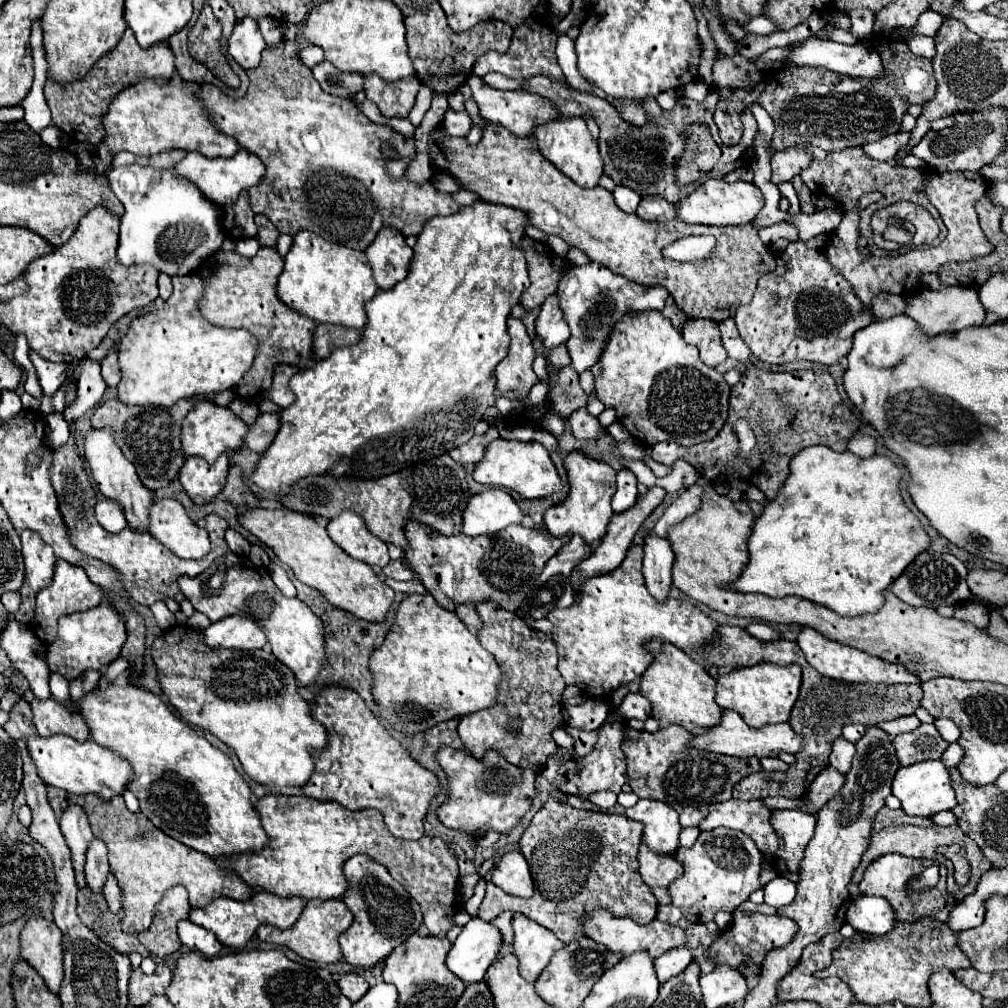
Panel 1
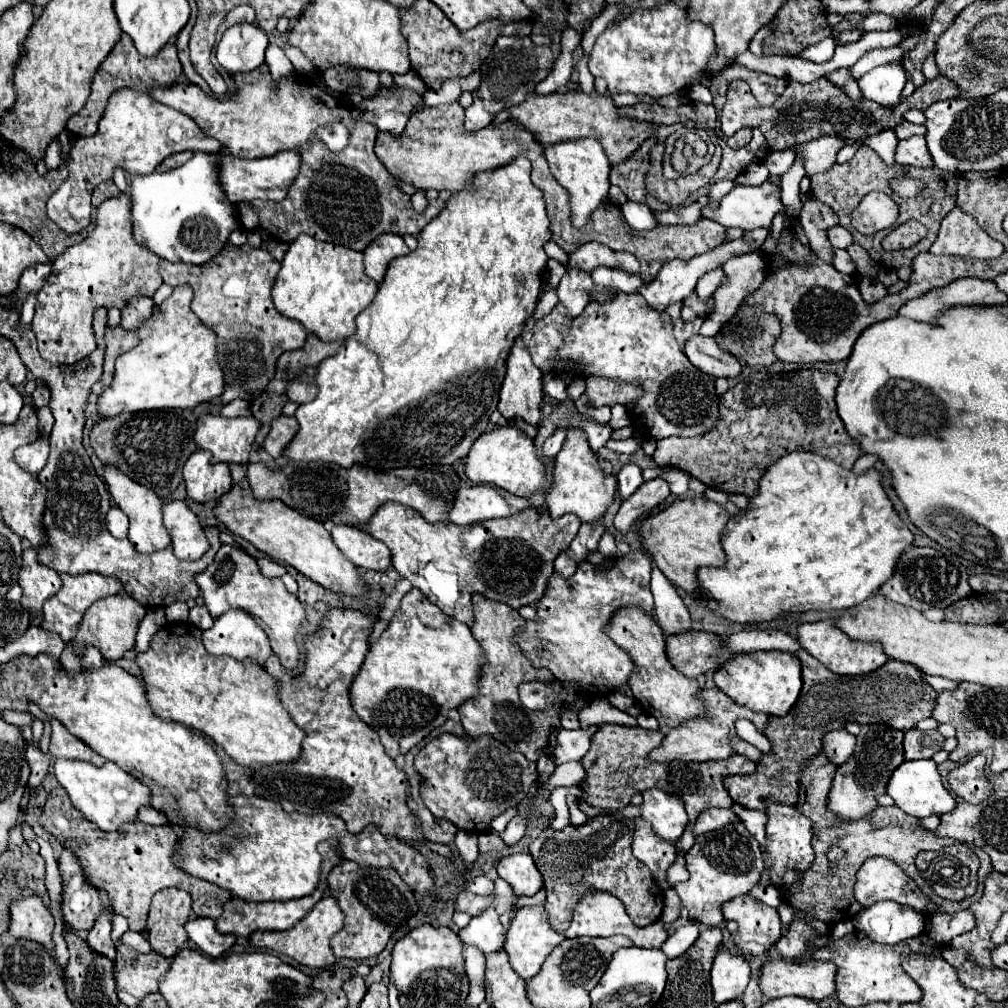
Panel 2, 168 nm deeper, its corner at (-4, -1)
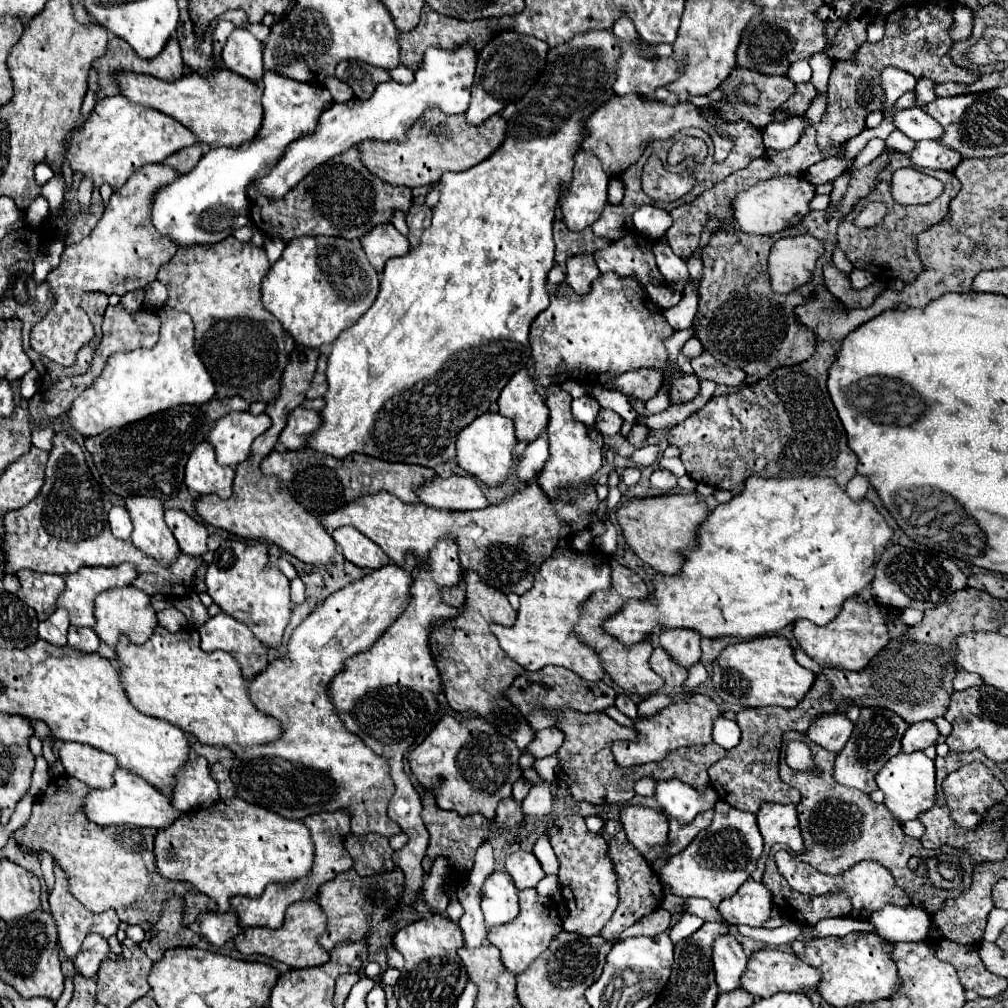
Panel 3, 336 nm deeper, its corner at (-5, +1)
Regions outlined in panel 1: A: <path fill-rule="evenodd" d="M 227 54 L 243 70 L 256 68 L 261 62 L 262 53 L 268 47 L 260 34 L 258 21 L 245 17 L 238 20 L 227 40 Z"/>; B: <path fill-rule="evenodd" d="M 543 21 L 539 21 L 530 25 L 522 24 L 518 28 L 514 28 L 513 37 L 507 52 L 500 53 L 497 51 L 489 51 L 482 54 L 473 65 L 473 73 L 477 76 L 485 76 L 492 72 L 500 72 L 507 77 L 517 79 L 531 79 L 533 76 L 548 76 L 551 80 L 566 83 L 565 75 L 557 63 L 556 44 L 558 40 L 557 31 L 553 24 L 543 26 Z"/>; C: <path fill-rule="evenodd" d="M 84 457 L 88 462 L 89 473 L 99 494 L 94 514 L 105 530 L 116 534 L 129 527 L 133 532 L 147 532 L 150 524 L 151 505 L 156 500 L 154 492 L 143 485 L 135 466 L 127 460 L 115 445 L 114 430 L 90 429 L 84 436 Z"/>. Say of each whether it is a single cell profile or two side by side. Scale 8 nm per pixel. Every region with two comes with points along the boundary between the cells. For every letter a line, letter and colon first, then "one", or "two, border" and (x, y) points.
A: one
B: one
C: two, border (101, 497), (107, 497), (119, 504), (127, 526)

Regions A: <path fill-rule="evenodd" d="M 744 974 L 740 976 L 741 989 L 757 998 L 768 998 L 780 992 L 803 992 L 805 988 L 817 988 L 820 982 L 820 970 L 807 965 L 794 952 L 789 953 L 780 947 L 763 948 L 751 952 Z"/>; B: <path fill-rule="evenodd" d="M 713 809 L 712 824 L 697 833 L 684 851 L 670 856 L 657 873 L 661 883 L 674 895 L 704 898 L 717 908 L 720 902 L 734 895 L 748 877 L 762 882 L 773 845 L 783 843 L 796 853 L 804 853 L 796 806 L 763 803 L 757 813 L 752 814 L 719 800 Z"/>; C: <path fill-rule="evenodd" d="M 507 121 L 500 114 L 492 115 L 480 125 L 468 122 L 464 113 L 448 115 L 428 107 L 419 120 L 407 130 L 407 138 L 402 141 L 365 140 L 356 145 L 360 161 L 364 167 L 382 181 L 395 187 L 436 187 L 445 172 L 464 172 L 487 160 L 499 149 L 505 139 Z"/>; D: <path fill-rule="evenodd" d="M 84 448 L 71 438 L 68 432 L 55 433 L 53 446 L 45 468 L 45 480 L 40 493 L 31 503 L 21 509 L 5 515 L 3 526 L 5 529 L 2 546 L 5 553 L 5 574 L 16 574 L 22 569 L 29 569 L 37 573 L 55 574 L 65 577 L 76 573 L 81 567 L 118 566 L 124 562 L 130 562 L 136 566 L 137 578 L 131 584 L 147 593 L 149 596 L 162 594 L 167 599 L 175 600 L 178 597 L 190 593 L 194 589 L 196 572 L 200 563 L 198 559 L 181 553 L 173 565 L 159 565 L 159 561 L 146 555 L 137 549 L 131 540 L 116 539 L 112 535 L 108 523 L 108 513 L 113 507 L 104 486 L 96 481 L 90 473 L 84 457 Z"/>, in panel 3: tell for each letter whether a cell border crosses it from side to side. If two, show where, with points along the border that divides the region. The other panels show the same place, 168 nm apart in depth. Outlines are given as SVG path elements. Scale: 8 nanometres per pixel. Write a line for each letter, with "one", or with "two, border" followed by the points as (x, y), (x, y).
A: one
B: two, border (755, 814), (762, 837), (762, 850), (755, 868), (750, 873), (751, 876)
C: one
D: one

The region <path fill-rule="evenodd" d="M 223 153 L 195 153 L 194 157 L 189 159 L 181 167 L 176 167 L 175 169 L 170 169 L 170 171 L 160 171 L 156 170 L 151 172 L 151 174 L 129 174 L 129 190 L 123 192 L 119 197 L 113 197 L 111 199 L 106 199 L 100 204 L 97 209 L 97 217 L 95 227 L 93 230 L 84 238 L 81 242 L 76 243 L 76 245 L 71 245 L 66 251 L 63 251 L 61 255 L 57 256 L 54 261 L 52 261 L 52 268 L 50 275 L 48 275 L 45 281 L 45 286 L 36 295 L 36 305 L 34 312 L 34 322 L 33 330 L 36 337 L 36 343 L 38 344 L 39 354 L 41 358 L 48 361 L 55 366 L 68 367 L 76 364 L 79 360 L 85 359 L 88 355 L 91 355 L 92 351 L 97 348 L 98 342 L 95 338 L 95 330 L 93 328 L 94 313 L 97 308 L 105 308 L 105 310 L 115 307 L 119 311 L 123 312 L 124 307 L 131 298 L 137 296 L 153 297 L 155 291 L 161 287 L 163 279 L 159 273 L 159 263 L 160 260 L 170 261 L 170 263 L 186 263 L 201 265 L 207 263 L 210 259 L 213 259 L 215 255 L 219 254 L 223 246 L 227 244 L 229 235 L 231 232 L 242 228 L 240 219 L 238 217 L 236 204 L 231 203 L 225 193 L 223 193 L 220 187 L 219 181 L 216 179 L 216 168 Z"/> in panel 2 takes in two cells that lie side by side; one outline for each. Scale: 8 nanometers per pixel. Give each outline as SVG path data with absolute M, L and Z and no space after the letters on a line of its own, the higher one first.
M195 153L181 167L151 174L129 174L127 196L131 200L130 218L133 240L170 263L201 265L219 254L231 232L242 228L236 204L231 203L216 179L216 168L223 153Z
M127 192L106 199L97 209L93 230L52 261L45 286L36 295L33 322L39 354L48 363L68 367L91 355L98 344L93 328L97 308L115 307L123 312L131 298L152 298L164 283L159 273L160 257L133 240L130 210Z

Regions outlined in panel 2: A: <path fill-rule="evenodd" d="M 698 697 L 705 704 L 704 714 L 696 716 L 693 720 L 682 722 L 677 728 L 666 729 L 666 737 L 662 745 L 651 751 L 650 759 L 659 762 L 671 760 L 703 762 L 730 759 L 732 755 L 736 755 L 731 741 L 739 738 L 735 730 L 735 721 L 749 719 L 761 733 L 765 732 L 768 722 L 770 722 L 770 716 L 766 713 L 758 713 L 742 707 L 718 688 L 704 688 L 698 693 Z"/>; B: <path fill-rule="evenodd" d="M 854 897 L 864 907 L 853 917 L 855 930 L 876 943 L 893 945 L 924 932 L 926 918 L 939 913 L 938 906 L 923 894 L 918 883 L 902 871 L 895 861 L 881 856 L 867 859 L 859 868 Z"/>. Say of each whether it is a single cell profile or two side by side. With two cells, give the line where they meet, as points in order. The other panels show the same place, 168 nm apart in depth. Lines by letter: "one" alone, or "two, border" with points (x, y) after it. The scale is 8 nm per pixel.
A: one
B: two, border (864, 907), (881, 899), (889, 899), (908, 905), (927, 916)

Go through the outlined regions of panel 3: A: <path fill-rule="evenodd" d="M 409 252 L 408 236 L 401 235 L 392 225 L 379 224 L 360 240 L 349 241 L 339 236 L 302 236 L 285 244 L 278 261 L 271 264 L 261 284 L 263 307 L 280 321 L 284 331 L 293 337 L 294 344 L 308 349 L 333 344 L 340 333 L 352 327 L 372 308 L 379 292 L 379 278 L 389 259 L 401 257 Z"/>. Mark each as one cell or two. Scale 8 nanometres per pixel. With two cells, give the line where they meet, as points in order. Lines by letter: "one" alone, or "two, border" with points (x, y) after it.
A: two, border (359, 240), (358, 242), (367, 260), (379, 275)

